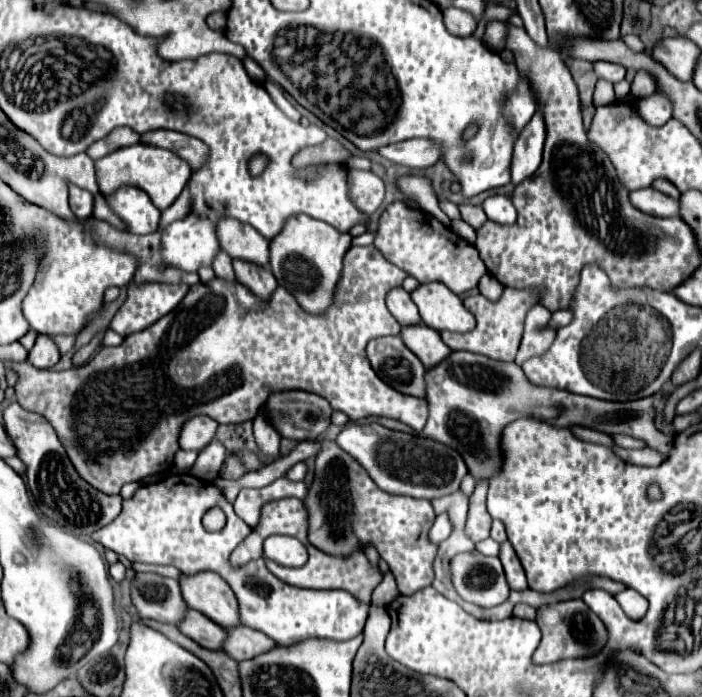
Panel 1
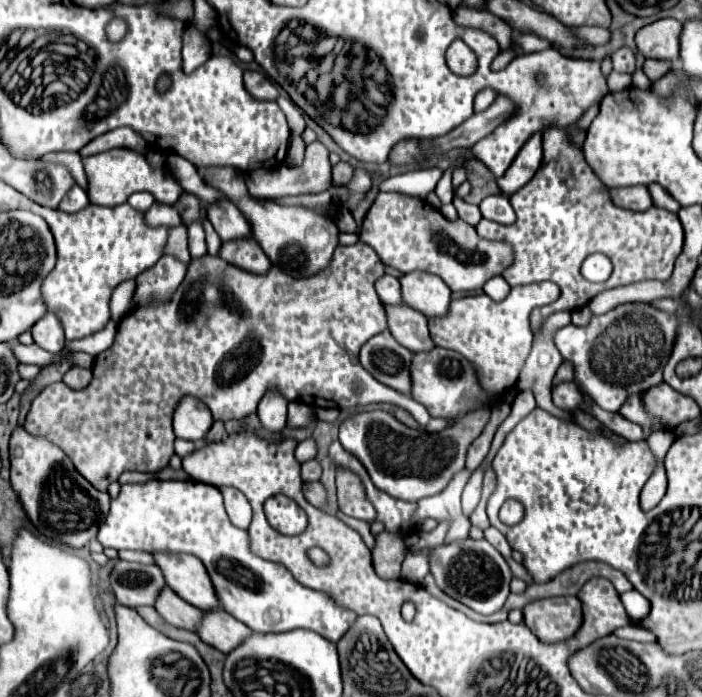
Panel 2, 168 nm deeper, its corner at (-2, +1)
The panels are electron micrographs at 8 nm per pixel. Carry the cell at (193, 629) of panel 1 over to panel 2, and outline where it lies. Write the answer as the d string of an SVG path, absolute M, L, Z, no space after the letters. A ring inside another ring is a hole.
M163 589L161 597L155 603L155 609L169 625L179 627L179 629L187 629L193 633L197 631L197 627L203 619L201 609L187 605L187 601L183 601L181 597L175 597L175 593L171 593L171 589Z

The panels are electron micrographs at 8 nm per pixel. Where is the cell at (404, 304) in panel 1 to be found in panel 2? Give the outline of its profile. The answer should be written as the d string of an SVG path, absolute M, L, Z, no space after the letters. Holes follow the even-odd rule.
M383 275L377 283L375 289L379 293L379 299L385 305L403 305L403 297L401 297L401 283L399 279L391 277L391 275Z

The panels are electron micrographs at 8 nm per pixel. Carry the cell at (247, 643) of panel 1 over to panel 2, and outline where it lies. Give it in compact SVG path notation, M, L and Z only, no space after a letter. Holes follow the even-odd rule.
M223 609L207 611L203 623L197 629L201 641L219 649L225 655L231 653L231 649L237 649L247 637L251 637L251 633L253 631L245 623L237 621Z

